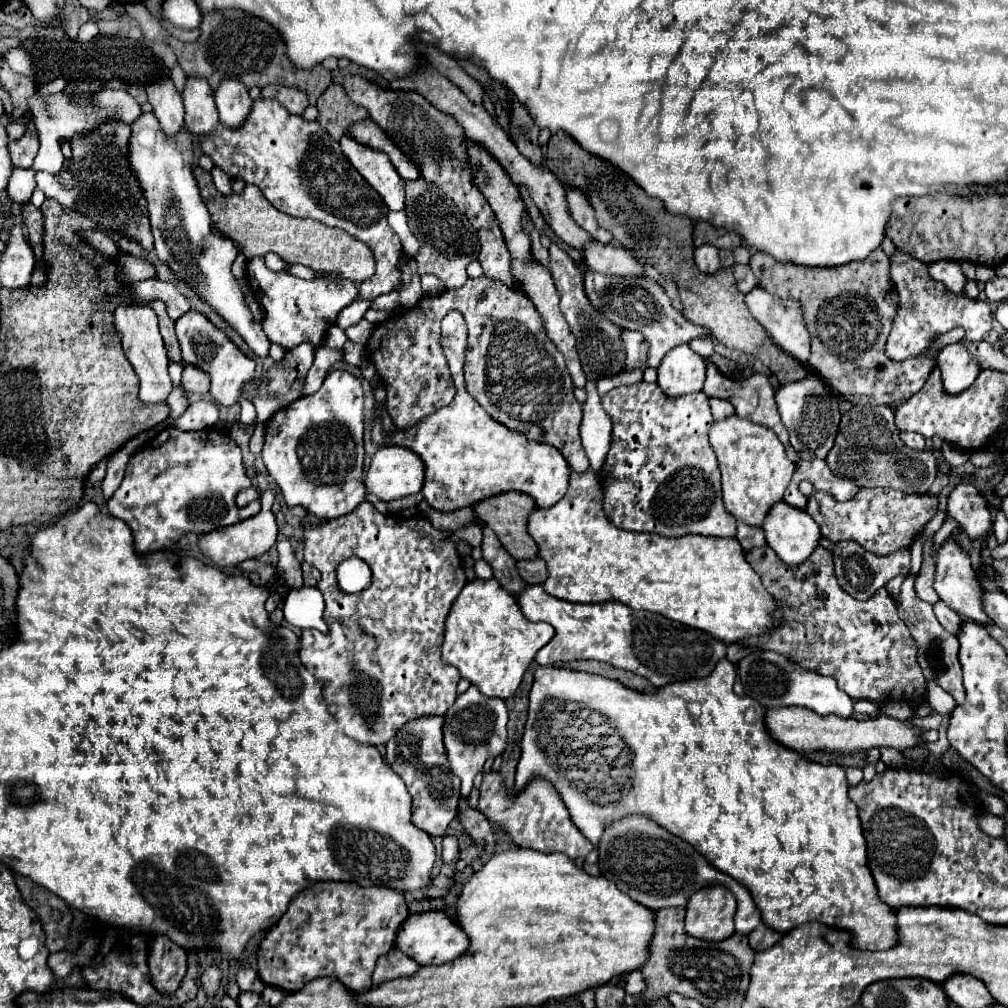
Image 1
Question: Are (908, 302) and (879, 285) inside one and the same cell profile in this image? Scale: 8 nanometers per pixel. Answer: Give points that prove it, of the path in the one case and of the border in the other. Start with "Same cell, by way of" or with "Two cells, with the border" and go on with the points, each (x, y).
Two cells, with the border (891, 258), (890, 276), (893, 280), (893, 283), (895, 284), (895, 289), (899, 294), (899, 308), (889, 338), (887, 339), (885, 352)

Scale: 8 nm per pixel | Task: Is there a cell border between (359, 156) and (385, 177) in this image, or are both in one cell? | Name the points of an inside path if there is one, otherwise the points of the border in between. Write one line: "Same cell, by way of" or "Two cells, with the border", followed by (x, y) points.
Same cell, by way of (382, 167)

